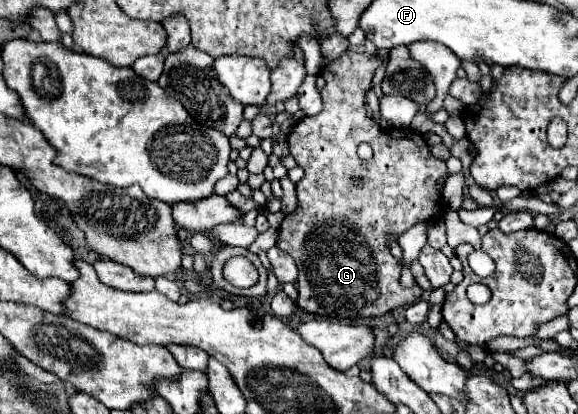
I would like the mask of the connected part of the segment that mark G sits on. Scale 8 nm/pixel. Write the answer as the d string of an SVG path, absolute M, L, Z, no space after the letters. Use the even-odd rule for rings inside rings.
M378 49L376 55L370 55L366 51L344 51L338 59L326 59L322 57L322 73L320 77L326 79L326 87L322 91L322 101L324 101L324 109L314 115L314 117L304 117L302 121L298 121L298 125L294 125L292 133L288 135L288 147L290 147L290 155L298 161L298 165L304 169L304 179L300 183L296 183L296 193L298 193L298 207L294 213L286 215L282 225L280 225L280 233L278 233L278 247L282 251L286 251L288 255L292 255L292 259L296 261L296 267L298 267L298 279L296 279L296 285L298 285L298 307L304 309L304 311L310 311L310 313L316 313L316 315L322 315L322 317L334 317L334 319L364 319L364 317L378 317L378 315L384 315L384 313L390 313L398 307L408 307L412 303L416 303L422 295L422 289L416 285L412 289L406 289L400 285L400 271L402 271L402 265L390 255L390 249L388 249L388 241L392 239L398 239L404 231L408 231L410 227L414 227L418 221L428 221L428 219L434 219L436 215L442 213L442 195L440 191L436 189L436 181L440 177L446 175L446 163L442 159L436 159L432 153L430 153L430 147L428 143L424 141L424 135L420 135L418 131L412 131L410 129L410 139L404 137L404 131L396 131L396 129L380 129L378 123L368 117L366 113L366 91L370 89L370 81L372 81L372 75L374 71L388 59L388 49ZM360 143L368 143L374 151L372 159L368 161L362 161L356 153L358 145Z

